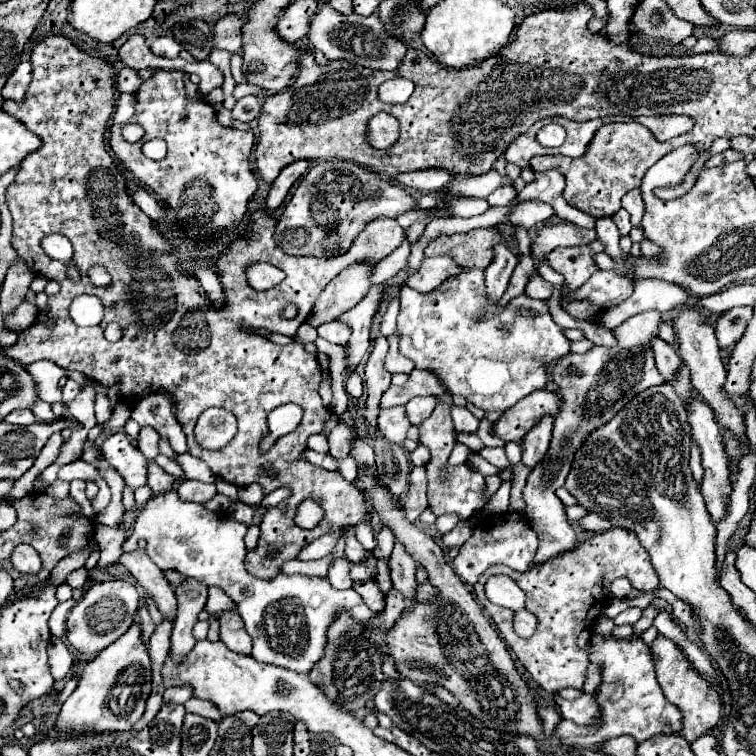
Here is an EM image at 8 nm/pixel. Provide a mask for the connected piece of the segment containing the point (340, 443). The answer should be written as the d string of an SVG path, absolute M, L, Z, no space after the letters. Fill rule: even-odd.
M341 422L331 430L331 434L327 436L329 438L329 454L333 458L347 458L349 452L351 452L351 442L355 438L355 432L345 428Z

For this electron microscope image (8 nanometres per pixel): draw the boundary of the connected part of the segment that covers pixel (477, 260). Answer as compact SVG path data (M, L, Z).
M497 226L477 228L463 234L440 236L432 240L424 250L425 257L453 254L461 268L481 268L485 270L493 260L493 248L505 242Z

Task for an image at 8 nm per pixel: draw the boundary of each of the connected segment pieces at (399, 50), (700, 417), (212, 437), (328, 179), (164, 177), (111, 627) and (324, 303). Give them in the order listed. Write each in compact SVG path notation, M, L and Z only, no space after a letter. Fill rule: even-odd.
M321 4L319 12L313 16L309 30L309 44L315 50L321 50L329 60L347 60L373 70L397 70L409 50L409 46L403 40L391 36L383 28L377 14L371 14L367 18L357 14L341 16L335 10L331 10L329 4Z
M695 398L691 402L689 424L693 428L693 440L699 444L701 456L703 456L705 476L701 480L701 492L703 492L703 498L705 498L705 504L707 504L707 510L709 510L713 522L719 522L727 514L727 504L729 504L729 494L731 494L731 484L733 484L731 482L731 460L725 452L723 436L721 436L717 422L715 422L715 416L711 414L711 408L703 402L703 398Z
M207 408L195 426L195 438L203 448L219 450L235 436L235 416L223 408Z
M351 160L315 162L301 178L293 198L287 202L275 230L277 246L293 256L339 256L349 250L357 234L375 218L399 214L413 208L413 198L401 188L381 178L377 172ZM329 240L329 250L327 242Z
M157 70L149 80L145 80L141 84L141 88L137 90L137 104L135 104L135 114L131 116L131 122L139 122L147 130L147 134L143 136L141 142L131 144L121 136L121 126L113 124L111 136L109 136L109 146L129 174L133 174L141 184L149 186L167 204L167 208L175 210L179 228L185 230L191 240L209 242L217 234L235 232L239 228L239 224L243 222L243 216L247 212L247 202L257 192L259 176L257 176L257 170L253 170L253 166L251 166L253 164L251 152L253 152L255 136L253 136L253 132L223 128L217 122L213 106L207 100L203 100L203 98L187 100L183 76L185 74L179 70ZM147 138L163 138L169 144L167 156L163 160L159 160L159 162L149 160L141 152L141 146L145 144Z
M111 580L111 582L93 584L85 592L85 596L77 602L77 606L69 612L69 618L67 618L69 644L81 654L87 654L87 656L99 654L117 638L121 638L121 634L125 634L129 626L135 622L135 616L139 612L139 600L141 600L141 594L127 580Z
M369 264L349 266L347 270L343 270L319 294L319 298L305 322L311 324L313 328L317 328L325 322L333 322L343 312L351 310L367 294L367 290L371 286L371 282L369 282L371 270L373 270L373 266L369 266Z

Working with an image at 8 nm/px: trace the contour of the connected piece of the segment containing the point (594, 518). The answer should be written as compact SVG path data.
M587 514L587 518L583 518L583 522L579 524L583 530L589 530L589 532L603 532L611 528L611 522L607 522L605 518L599 518L597 514Z

